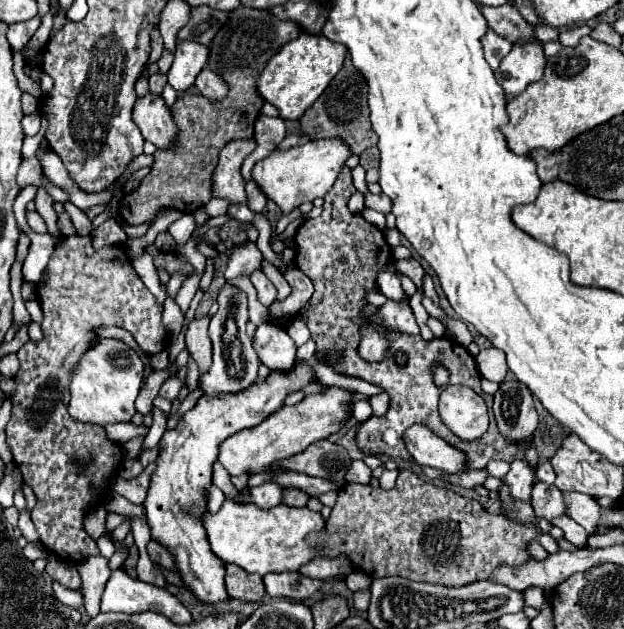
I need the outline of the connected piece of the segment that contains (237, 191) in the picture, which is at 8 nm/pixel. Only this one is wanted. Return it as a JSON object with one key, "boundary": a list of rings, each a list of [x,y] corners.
{"boundary":[[[253,139],[231,141],[223,147],[219,165],[213,173],[213,197],[223,197],[229,203],[247,203],[245,181],[241,177],[241,163],[253,149]]]}

